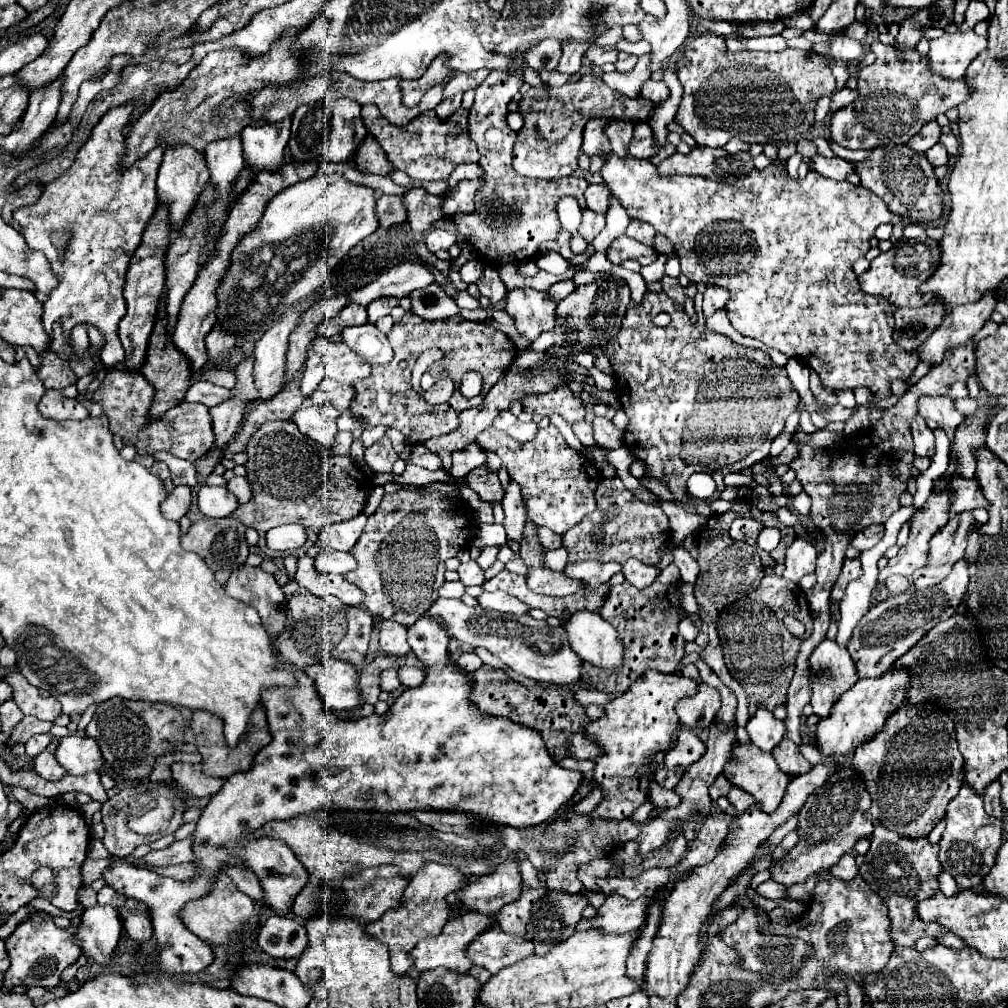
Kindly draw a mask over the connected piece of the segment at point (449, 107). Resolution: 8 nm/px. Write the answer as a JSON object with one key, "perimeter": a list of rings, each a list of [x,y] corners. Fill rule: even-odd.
{"perimeter":[[[445,98],[445,100],[435,108],[435,112],[437,112],[437,116],[445,122],[445,120],[449,120],[449,118],[459,110],[459,106],[461,106],[461,98]]]}

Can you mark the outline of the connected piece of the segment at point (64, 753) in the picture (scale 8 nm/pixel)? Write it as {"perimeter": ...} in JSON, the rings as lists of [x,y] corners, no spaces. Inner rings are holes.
{"perimeter":[[[69,734],[59,738],[55,758],[69,774],[85,774],[103,766],[97,742],[81,734]]]}

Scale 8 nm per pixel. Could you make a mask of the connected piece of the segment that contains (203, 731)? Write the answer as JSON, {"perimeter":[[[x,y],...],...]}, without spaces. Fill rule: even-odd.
{"perimeter":[[[257,706],[255,714],[251,714],[249,718],[249,726],[247,726],[247,732],[243,734],[239,746],[235,748],[227,748],[225,744],[225,738],[223,738],[223,722],[221,718],[209,714],[209,712],[193,712],[193,720],[191,720],[191,728],[197,736],[195,744],[199,746],[199,754],[203,756],[203,774],[205,776],[217,776],[217,778],[229,778],[233,776],[235,772],[247,772],[253,764],[253,758],[255,754],[267,746],[271,742],[271,734],[269,734],[269,726],[267,726],[267,720],[265,720],[265,710],[263,706]]]}

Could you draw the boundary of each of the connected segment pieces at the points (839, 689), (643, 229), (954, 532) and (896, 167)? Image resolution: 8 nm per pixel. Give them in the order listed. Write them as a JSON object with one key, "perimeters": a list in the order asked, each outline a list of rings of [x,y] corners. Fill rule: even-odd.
{"perimeters":[[[[823,638],[809,656],[811,706],[813,712],[825,718],[831,706],[855,682],[855,666],[849,652],[837,640]]],[[[631,220],[631,224],[627,226],[627,236],[637,240],[637,242],[641,242],[641,244],[645,244],[645,246],[649,246],[649,248],[655,248],[655,242],[653,242],[655,228],[647,226],[647,222]]],[[[955,514],[947,526],[943,526],[943,530],[931,538],[927,564],[911,576],[915,590],[923,591],[933,584],[939,584],[953,570],[953,566],[965,554],[967,532],[973,528],[973,522],[975,520],[971,514]]],[[[879,146],[871,150],[871,156],[867,160],[855,162],[855,170],[861,178],[863,188],[875,192],[879,198],[883,198],[883,194],[889,194],[889,198],[893,198],[893,202],[889,202],[891,212],[897,212],[901,216],[905,214],[913,224],[923,226],[933,220],[931,216],[937,216],[937,220],[941,218],[943,202],[937,196],[939,182],[933,176],[933,166],[923,154],[917,154],[907,146]]]]}

